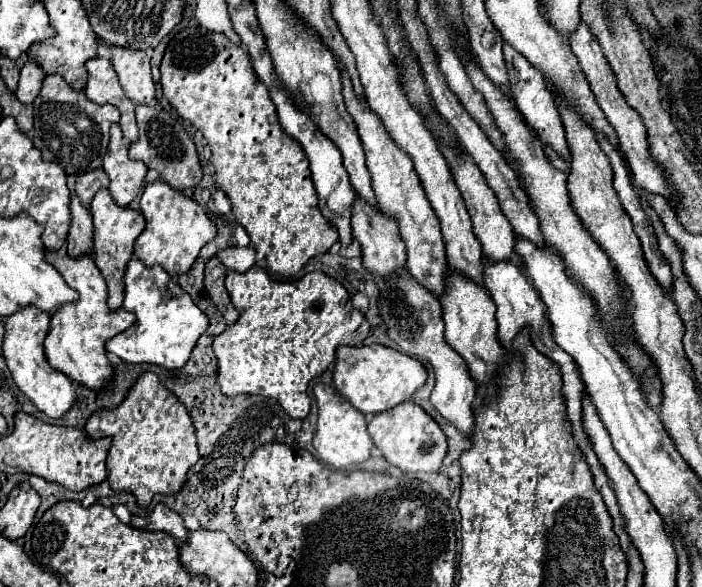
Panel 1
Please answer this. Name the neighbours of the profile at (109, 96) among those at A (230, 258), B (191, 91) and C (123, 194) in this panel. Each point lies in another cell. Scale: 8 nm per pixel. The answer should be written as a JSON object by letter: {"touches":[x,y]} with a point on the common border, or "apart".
{"A":"apart","B":"apart","C":{"touches":[122,133]}}

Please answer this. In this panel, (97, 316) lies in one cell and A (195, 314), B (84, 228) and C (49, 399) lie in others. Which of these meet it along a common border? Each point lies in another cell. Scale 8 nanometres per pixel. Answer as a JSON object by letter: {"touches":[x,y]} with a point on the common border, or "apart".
{"A":{"touches":[124,329]},"B":{"touches":[79,254]},"C":{"touches":[48,361]}}

